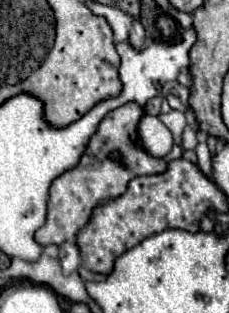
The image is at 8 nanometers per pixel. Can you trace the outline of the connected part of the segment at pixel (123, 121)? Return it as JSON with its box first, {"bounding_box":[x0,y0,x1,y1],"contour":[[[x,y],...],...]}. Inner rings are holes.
{"bounding_box":[35,103,167,245],"contour":[[[127,103],[115,111],[111,111],[99,125],[97,133],[91,137],[91,143],[87,151],[83,153],[79,165],[71,171],[65,171],[59,175],[49,191],[49,203],[47,203],[47,223],[35,233],[35,241],[39,245],[61,245],[65,241],[73,241],[75,235],[89,223],[89,217],[93,209],[109,199],[119,197],[125,193],[129,181],[133,177],[141,175],[153,175],[163,173],[167,169],[165,159],[157,159],[149,155],[143,145],[139,143],[137,135],[137,123],[143,117],[143,107],[137,103]],[[111,151],[121,151],[123,163],[115,163],[109,159]]]}

